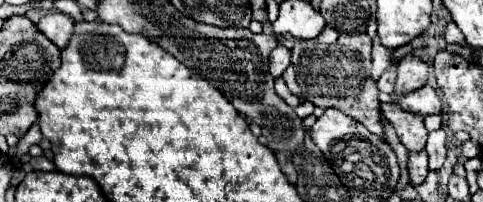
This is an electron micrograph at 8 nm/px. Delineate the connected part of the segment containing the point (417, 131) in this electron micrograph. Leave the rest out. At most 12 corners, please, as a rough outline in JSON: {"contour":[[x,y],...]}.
{"contour":[[382,103],[408,151],[422,151],[428,139],[424,119]]}

